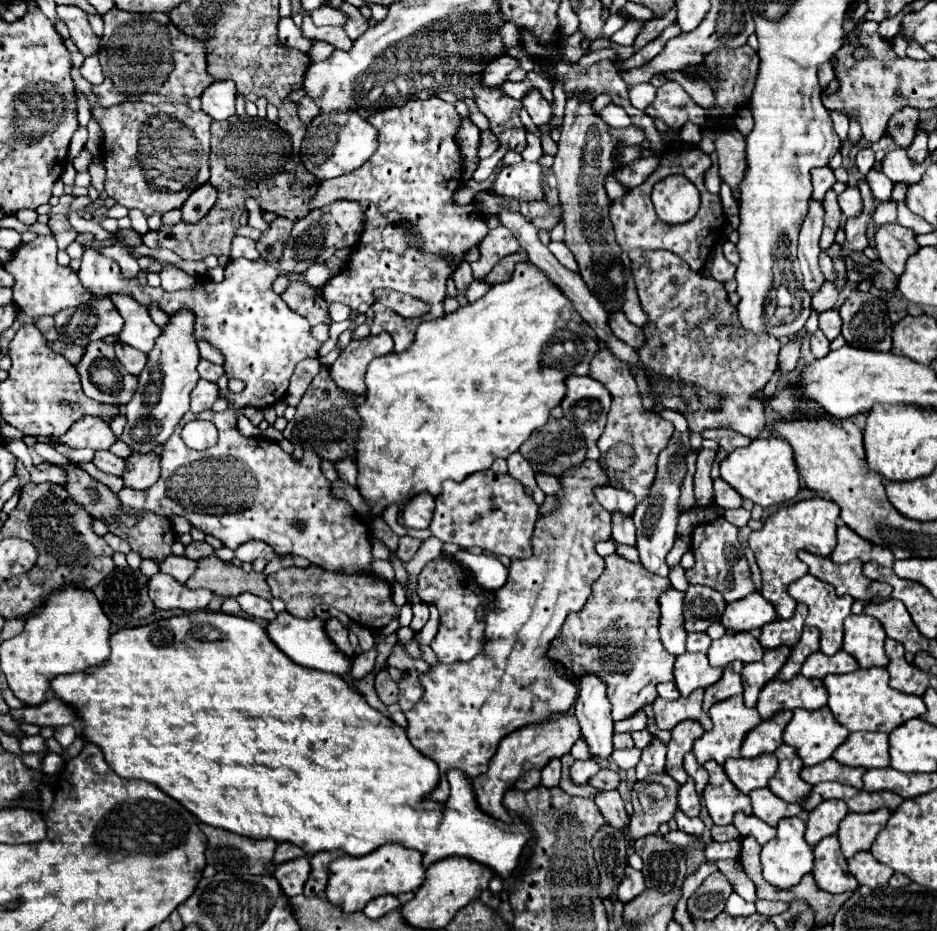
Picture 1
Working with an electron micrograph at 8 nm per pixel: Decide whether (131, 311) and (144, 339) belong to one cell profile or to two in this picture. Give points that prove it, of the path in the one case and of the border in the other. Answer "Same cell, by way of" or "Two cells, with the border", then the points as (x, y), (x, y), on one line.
Same cell, by way of (135, 325)

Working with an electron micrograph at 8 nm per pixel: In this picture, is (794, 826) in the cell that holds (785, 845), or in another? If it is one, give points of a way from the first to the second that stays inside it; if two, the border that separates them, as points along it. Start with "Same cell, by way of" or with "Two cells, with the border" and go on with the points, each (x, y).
Same cell, by way of (795, 837)

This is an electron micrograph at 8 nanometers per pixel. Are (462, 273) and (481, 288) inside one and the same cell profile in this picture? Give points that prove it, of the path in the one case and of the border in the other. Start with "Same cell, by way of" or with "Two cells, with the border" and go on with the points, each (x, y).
Two cells, with the border (465, 294), (467, 288), (475, 280)

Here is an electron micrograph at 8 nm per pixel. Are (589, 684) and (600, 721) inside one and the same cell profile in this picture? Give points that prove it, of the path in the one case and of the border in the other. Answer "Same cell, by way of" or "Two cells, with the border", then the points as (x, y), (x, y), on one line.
Same cell, by way of (587, 699)

